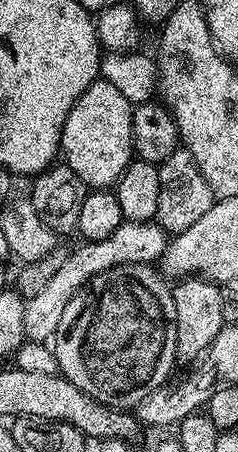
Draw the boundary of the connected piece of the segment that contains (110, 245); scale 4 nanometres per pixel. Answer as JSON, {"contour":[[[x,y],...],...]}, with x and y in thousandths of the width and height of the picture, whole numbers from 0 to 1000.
{"contour":[[[521,489],[500,504],[479,507],[458,524],[382,535],[336,535],[336,546],[286,569],[282,575],[252,580],[223,604],[223,613],[193,626],[189,639],[134,662],[105,668],[105,743],[130,754],[197,754],[227,743],[239,719],[256,719],[256,692],[273,692],[273,675],[290,675],[298,659],[378,626],[391,613],[475,595],[492,586],[542,586],[546,582],[630,582],[681,575],[685,564],[702,558],[710,535],[706,513],[668,500],[664,491],[626,493],[542,493]]]}

